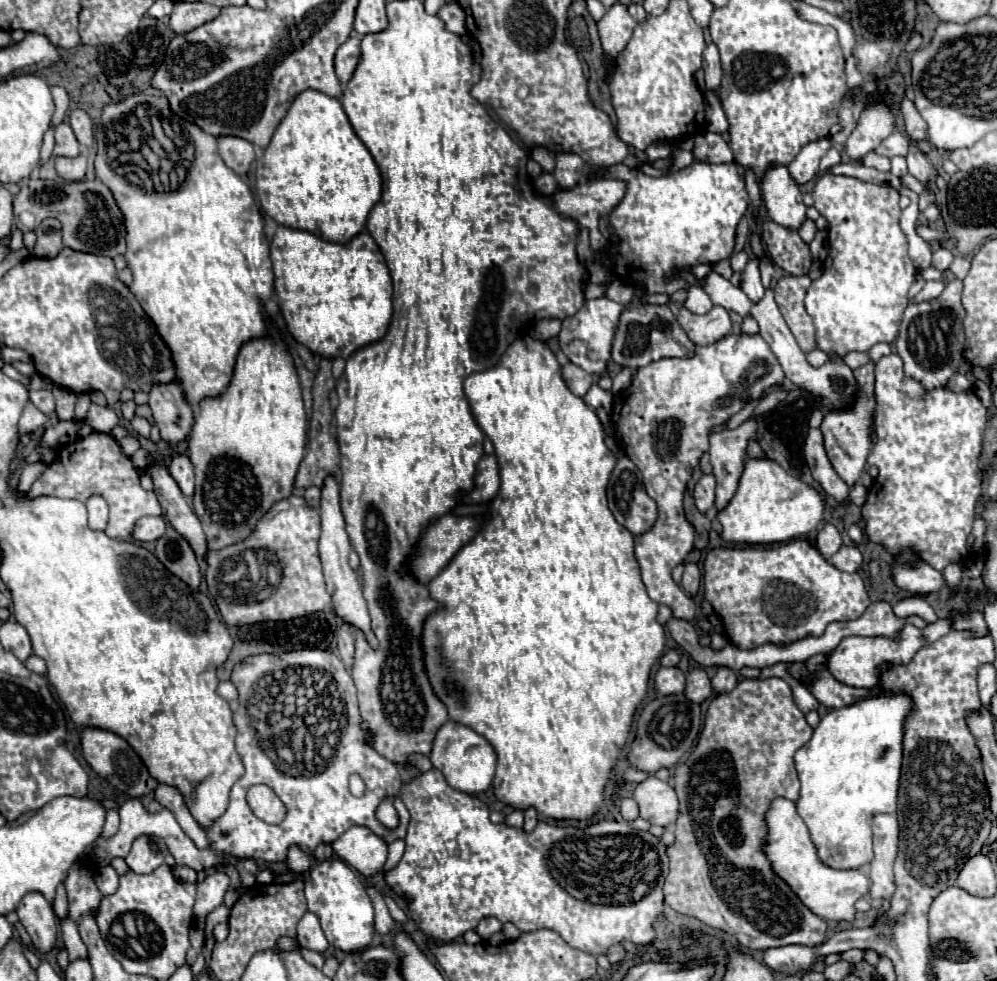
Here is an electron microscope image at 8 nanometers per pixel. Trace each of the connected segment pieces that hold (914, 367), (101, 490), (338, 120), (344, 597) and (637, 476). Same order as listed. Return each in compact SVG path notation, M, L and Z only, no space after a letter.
M952 280L946 284L940 298L930 302L908 304L900 334L896 338L898 356L904 360L906 376L916 378L926 388L946 386L948 378L958 370L958 362L964 350L964 306L962 306L962 282Z
M92 432L86 438L60 446L56 450L56 458L28 490L28 498L36 496L62 496L80 502L86 502L90 496L102 496L110 506L108 536L116 540L130 540L130 532L138 518L162 516L162 508L156 494L140 486L140 476L132 460L122 454L120 444L104 432Z
M304 90L292 102L262 158L256 160L255 176L260 204L270 218L288 228L316 232L316 236L336 244L348 244L352 236L358 236L366 228L368 214L382 194L380 170L368 148L354 134L342 104L318 90Z
M328 474L324 478L324 486L322 486L322 498L320 498L320 516L322 516L322 536L320 536L320 560L322 560L322 568L324 568L324 578L326 578L326 588L332 594L334 600L334 608L338 618L342 618L344 622L360 628L370 646L376 648L378 640L370 630L370 616L368 616L368 608L366 608L366 600L362 596L362 586L360 586L360 578L358 574L348 566L348 554L352 550L348 534L344 530L344 518L340 512L340 498L338 498L338 480L334 474Z
M624 456L618 460L606 492L610 512L632 536L642 536L656 524L656 502L646 494L642 474L630 458Z

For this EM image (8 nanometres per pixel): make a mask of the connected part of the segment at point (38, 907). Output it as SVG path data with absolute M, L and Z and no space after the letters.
M28 892L20 900L16 914L22 926L28 930L36 950L48 952L54 948L56 932L58 932L58 918L52 910L52 904L44 900L40 892Z

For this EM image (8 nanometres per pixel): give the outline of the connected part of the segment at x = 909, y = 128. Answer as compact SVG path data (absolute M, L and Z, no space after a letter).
M903 97L902 106L900 106L900 112L902 112L902 120L904 120L904 126L906 126L906 132L912 140L920 142L920 140L926 140L928 138L928 130L926 130L926 124L922 120L922 116L916 112L914 104Z

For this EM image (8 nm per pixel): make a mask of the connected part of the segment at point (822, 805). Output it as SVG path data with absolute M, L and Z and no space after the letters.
M882 690L878 696L862 698L850 706L830 710L814 728L814 734L808 740L808 744L796 752L794 762L802 784L796 810L800 818L806 822L812 842L816 844L818 856L824 864L840 870L850 870L860 868L872 860L872 818L876 814L896 812L904 720L914 710L916 708L912 704L912 698L906 692Z

